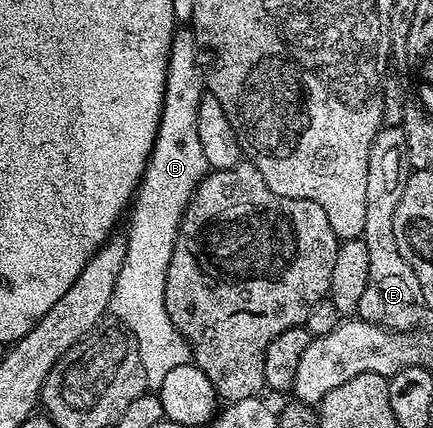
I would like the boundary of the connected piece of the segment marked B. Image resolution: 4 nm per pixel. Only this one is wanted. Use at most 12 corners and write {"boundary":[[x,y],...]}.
{"boundary":[[193,29],[170,40],[160,124],[110,301],[158,392],[192,358],[164,288],[210,170]]}

